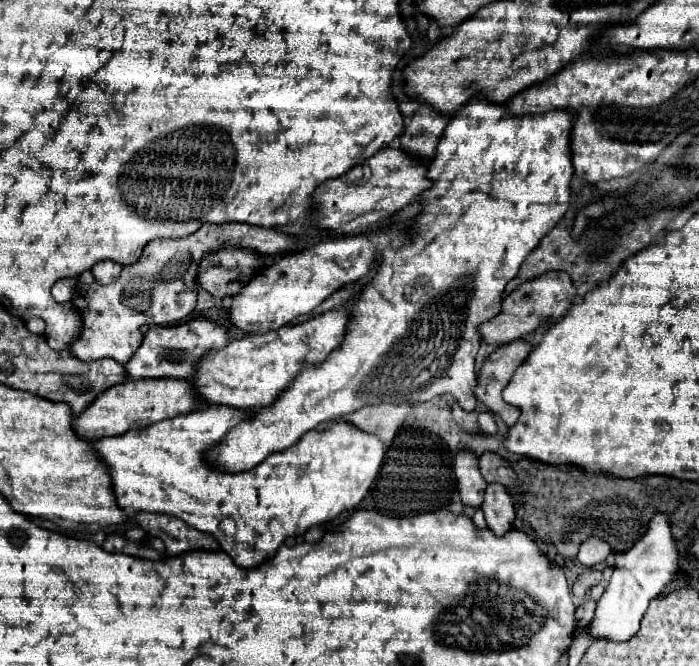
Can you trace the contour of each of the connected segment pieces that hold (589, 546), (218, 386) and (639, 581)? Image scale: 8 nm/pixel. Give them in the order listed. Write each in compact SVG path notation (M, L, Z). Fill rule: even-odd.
M588 537L582 545L580 545L580 551L578 551L578 561L586 567L592 567L600 561L604 561L610 553L610 545L606 545L606 541L602 541L600 537Z
M350 305L326 311L298 325L286 325L262 335L234 339L220 351L202 357L198 373L192 377L198 395L206 403L228 405L236 409L262 409L272 405L290 385L290 381L308 367L320 365L332 349L338 349L350 325Z
M654 513L650 525L640 541L636 541L626 553L616 553L616 567L612 579L600 597L596 607L596 615L590 623L590 633L598 639L626 641L640 629L640 619L648 609L652 597L656 597L676 575L680 569L680 551L678 543L672 535L670 521L662 517L662 513Z

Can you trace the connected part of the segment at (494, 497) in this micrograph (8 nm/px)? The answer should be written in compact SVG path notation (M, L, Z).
M490 483L486 487L486 497L484 497L484 503L482 503L482 511L486 515L488 527L496 535L506 533L516 519L516 509L514 509L512 497L510 497L508 489L500 483Z

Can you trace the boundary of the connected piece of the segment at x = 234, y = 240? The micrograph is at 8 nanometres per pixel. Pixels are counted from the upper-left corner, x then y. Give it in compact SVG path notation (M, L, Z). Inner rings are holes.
M228 223L228 225L202 225L188 237L180 239L154 239L146 245L142 257L122 269L118 281L110 285L80 283L74 291L72 303L82 315L84 329L78 341L68 349L74 357L82 361L94 361L112 357L120 363L130 361L142 343L142 327L180 323L192 315L196 307L196 281L194 273L204 255L212 249L230 243L234 247L248 247L262 255L286 255L300 239L278 229L258 229L254 225Z

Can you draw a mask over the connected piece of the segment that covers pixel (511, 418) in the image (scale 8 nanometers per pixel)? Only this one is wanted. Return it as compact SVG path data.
M522 339L512 341L508 345L498 347L480 369L480 377L474 393L492 413L498 413L508 427L512 427L518 421L520 409L514 405L510 407L502 399L500 391L512 379L516 367L530 355L530 351L532 351L532 345L528 341L522 341Z

